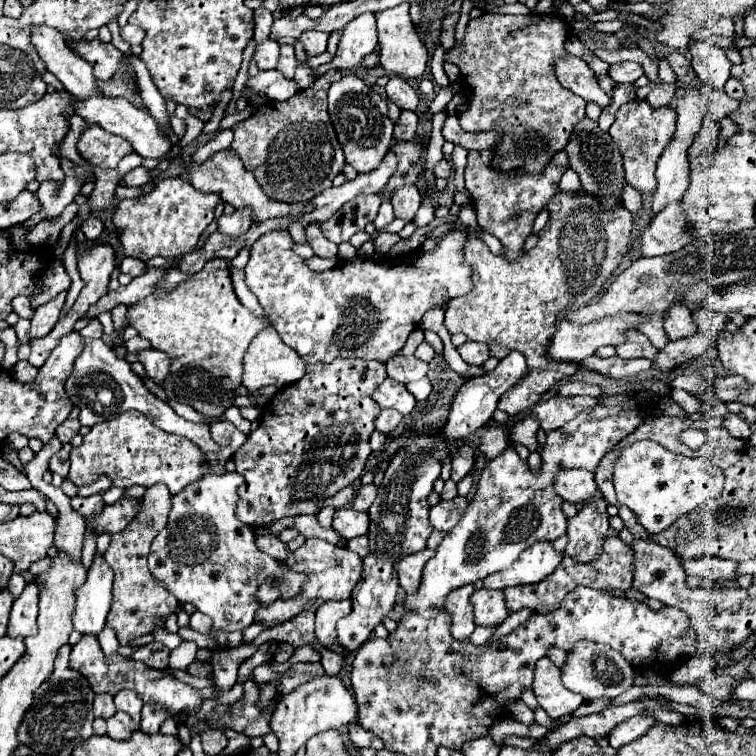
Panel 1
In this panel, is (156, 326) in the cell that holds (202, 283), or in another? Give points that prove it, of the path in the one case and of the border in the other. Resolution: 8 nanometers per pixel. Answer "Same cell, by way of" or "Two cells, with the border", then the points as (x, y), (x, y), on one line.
Same cell, by way of (179, 306)

